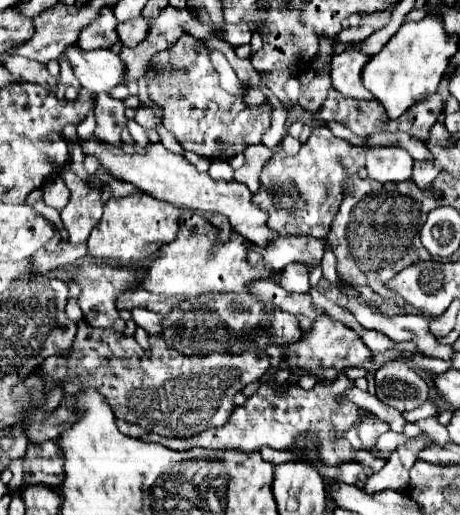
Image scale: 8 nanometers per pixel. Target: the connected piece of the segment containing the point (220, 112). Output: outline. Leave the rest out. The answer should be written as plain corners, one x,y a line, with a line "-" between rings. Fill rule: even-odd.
183,35
175,47
165,50
165,99
157,101
157,105
163,109
163,127
167,131
173,131
177,141
183,149
193,151
207,159
219,159
227,161
237,153
243,153
249,145
261,143
263,133
271,127
271,103
263,105
247,105
243,101
243,95
229,95
221,89
219,75
214,70
211,62
211,51
202,44
200,39
193,35

